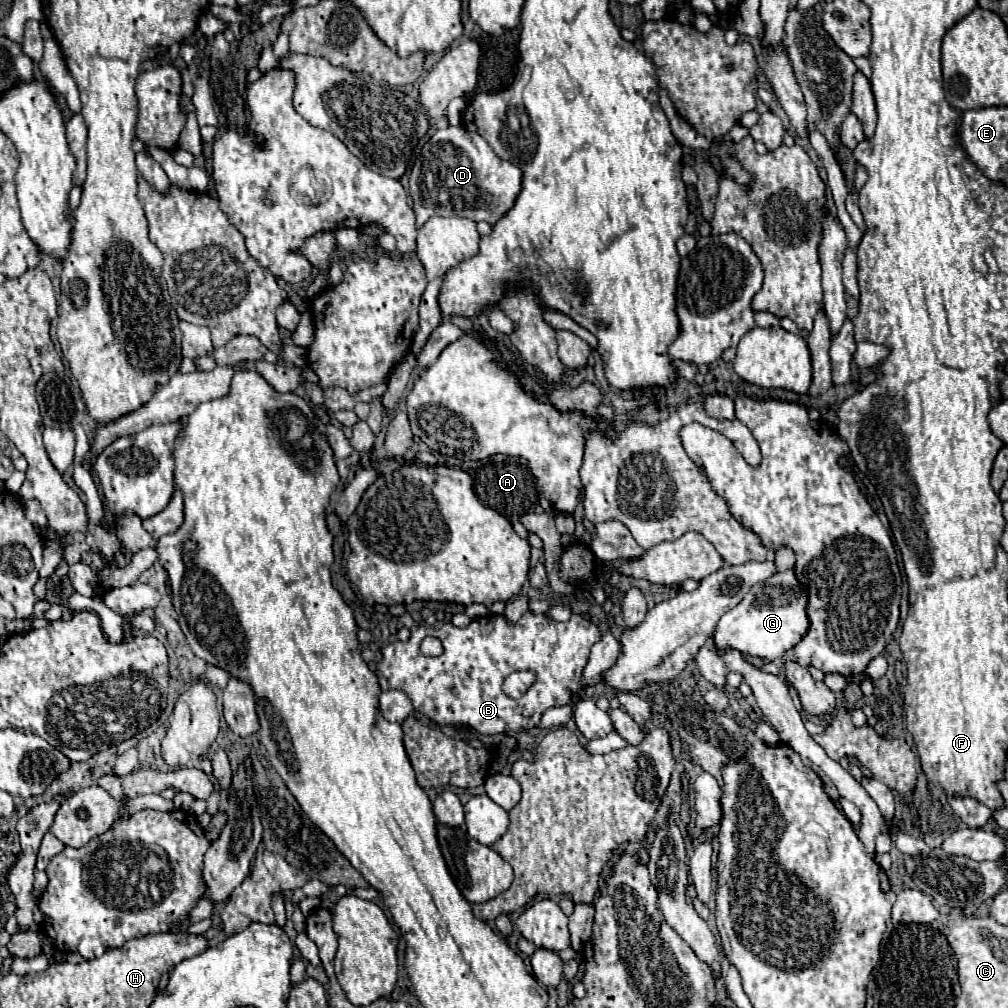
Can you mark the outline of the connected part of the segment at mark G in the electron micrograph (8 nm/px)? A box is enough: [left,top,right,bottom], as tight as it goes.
[714,570,808,662]

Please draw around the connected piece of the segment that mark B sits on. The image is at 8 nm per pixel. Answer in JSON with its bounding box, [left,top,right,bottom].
[376,610,598,734]

